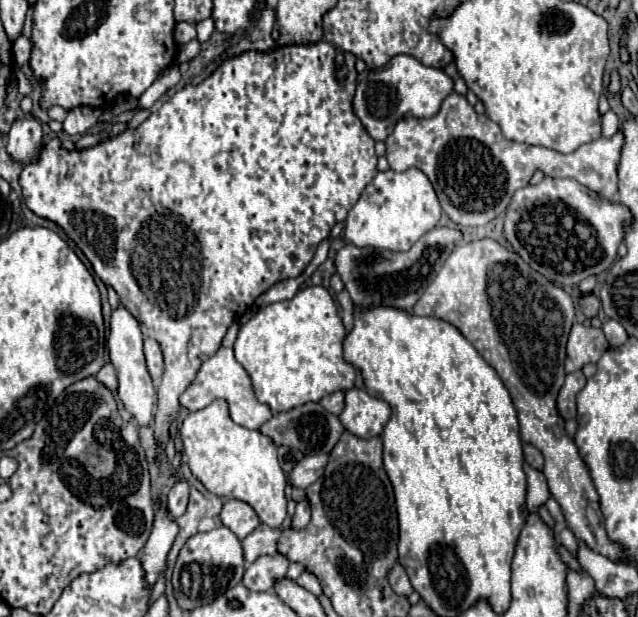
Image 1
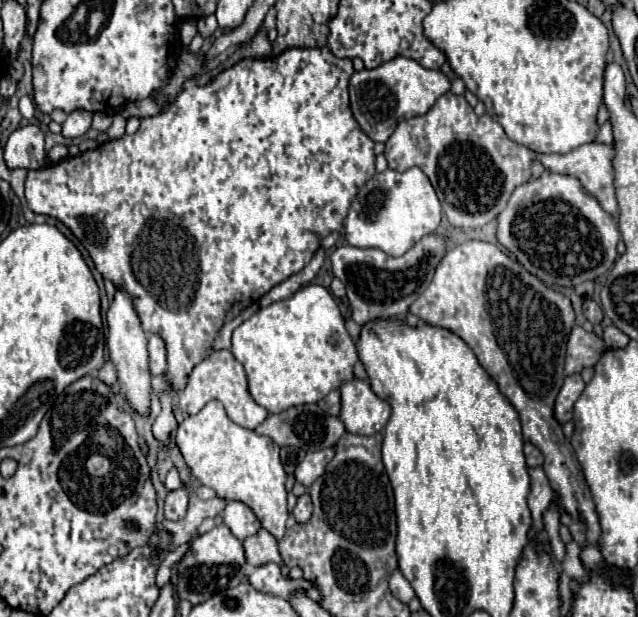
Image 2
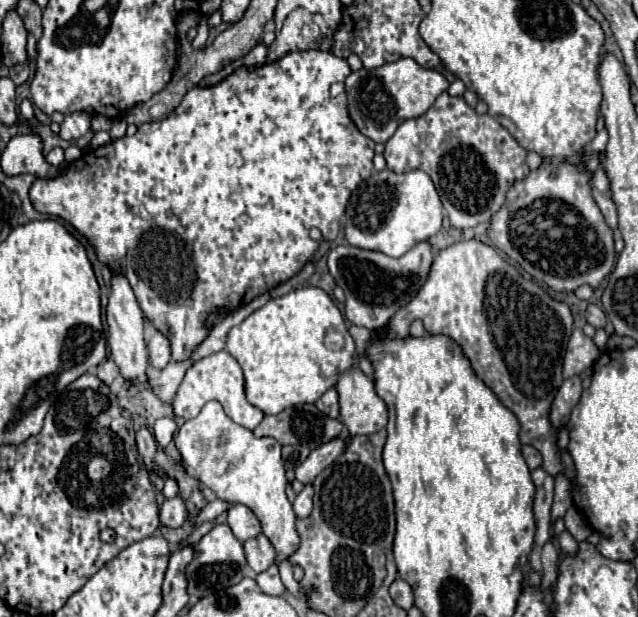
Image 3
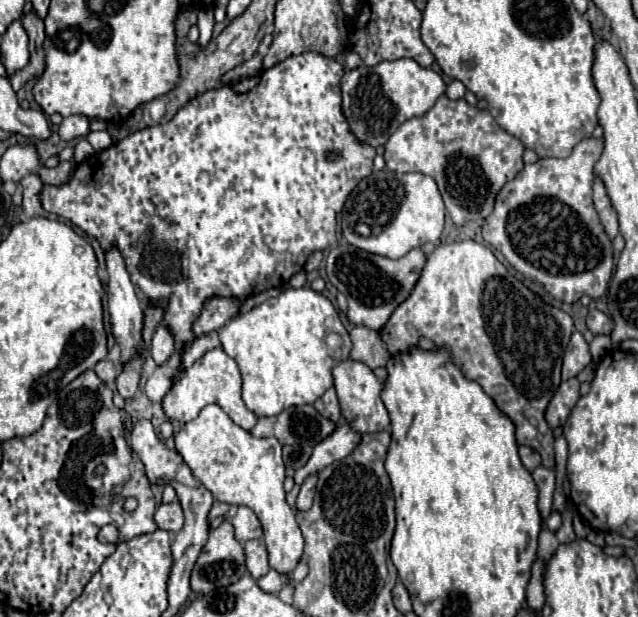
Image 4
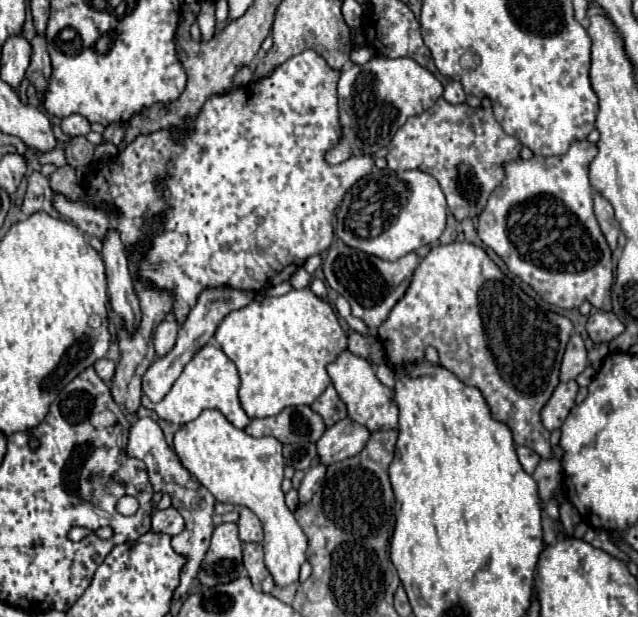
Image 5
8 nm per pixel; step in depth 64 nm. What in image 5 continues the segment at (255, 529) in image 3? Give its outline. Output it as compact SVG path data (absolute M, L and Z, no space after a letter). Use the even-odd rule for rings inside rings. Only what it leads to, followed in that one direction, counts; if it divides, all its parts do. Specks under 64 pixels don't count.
M240 508L240 520L238 520L238 536L244 544L248 542L262 542L262 524L258 520L258 516L248 510L248 508Z

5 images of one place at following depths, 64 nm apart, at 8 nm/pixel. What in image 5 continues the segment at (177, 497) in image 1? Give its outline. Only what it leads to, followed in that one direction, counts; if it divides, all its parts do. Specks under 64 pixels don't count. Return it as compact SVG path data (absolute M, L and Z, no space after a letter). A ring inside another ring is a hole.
M172 506L168 510L154 512L154 516L152 516L152 532L164 532L168 536L176 536L182 530L184 530L184 520Z

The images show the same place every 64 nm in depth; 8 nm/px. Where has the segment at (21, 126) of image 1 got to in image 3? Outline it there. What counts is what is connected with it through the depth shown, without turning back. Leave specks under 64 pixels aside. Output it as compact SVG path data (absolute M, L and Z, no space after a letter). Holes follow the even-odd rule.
M38 134L14 136L2 152L2 170L6 176L32 174L38 178L56 178L64 168L66 162L62 166L50 166L44 160L42 140Z

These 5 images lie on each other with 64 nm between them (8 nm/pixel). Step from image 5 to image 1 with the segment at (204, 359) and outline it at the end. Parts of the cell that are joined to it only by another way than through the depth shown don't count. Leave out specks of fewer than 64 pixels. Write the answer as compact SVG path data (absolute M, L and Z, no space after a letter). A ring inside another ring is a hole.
M220 348L214 356L210 356L206 362L202 362L196 378L192 380L192 384L186 388L186 392L180 396L180 406L188 408L190 412L202 410L206 408L212 400L226 400L228 402L228 410L230 410L230 418L244 426L244 428L252 428L258 430L266 420L272 418L272 410L266 404L260 404L254 396L252 384L250 384L250 376L246 374L246 370L242 368L242 364L234 358L232 348Z

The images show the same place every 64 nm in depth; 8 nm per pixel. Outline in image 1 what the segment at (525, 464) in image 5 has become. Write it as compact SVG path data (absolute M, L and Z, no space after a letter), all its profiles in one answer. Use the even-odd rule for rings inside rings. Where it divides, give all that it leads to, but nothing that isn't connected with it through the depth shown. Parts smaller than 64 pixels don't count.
M524 444L524 456L526 456L526 462L528 462L532 468L542 470L544 458L542 458L542 454L540 454L538 448L534 448L532 444Z

